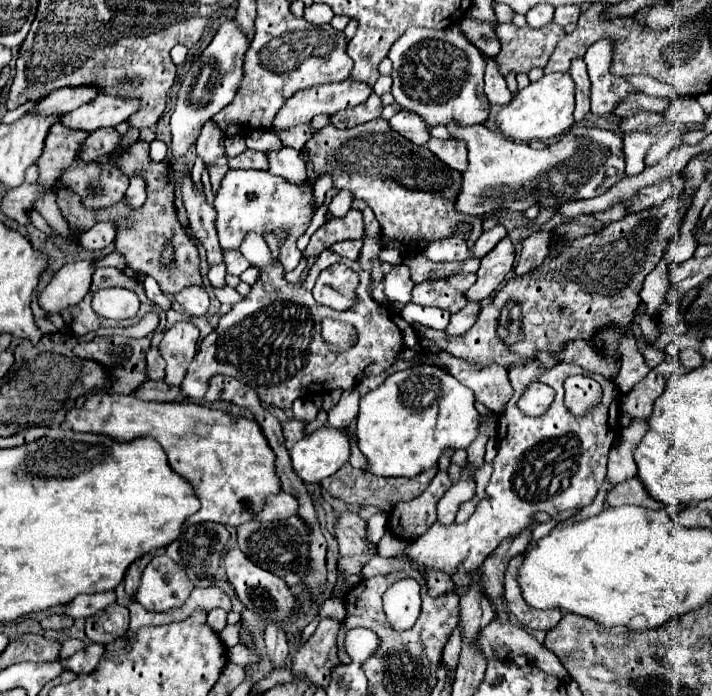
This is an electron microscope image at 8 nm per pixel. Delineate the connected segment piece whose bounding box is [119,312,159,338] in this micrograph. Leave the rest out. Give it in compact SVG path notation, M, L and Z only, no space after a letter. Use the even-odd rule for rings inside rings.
M149 312L149 314L145 314L143 320L139 320L137 324L133 324L133 326L129 326L129 328L121 328L119 334L123 334L123 336L133 336L133 338L141 338L141 336L147 336L147 334L155 332L157 324L159 324L157 314L155 314L155 312Z

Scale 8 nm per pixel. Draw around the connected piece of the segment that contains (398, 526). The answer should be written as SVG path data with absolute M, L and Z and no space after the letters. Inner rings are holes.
M439 472L421 496L401 502L391 510L387 528L403 540L417 540L417 536L423 536L429 530L429 524L435 524L437 502L449 488L451 480L447 472Z

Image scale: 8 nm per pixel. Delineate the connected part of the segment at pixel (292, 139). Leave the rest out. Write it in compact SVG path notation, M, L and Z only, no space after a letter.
M301 124L301 126L295 126L295 128L289 128L289 130L281 130L279 132L279 138L285 146L291 146L291 148L297 148L297 150L303 150L305 142L311 138L311 128L309 124Z

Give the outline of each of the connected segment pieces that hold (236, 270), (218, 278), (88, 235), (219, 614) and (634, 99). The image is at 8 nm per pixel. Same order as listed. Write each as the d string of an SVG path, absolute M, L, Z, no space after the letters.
M223 252L225 254L225 264L227 264L227 274L241 276L251 264L243 258L241 252Z
M225 264L209 268L209 282L215 288L225 288Z
M99 222L91 230L84 232L79 237L79 242L83 248L95 251L109 246L116 237L116 230L111 222Z
M211 610L207 614L207 624L211 624L211 630L213 632L221 632L227 626L225 624L225 616L227 616L225 610Z
M631 94L627 100L621 100L621 104L615 108L615 116L631 116L639 112L665 112L669 108L671 100L667 98L657 98L657 96L647 96L647 94Z

